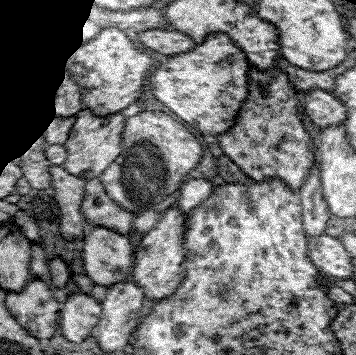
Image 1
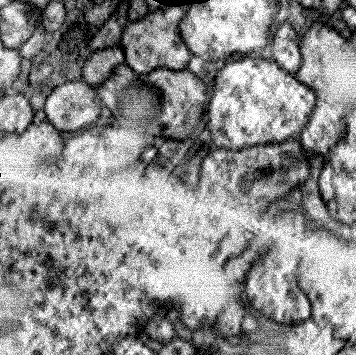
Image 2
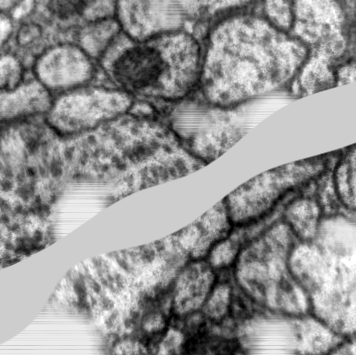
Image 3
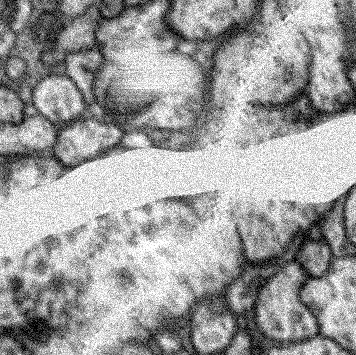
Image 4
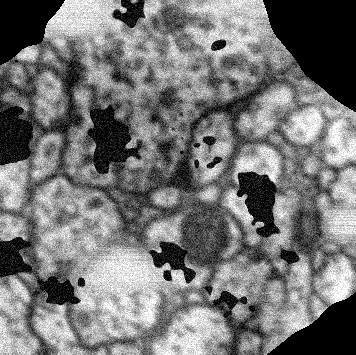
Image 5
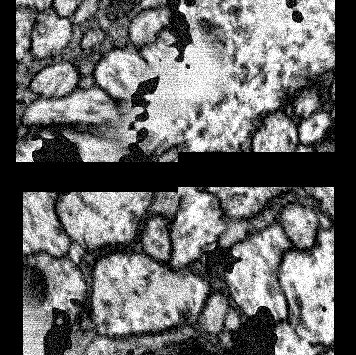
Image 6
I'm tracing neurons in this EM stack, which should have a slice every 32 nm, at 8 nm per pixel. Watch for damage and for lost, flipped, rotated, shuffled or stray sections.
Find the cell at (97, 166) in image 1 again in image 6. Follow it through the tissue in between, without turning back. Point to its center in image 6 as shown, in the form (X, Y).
(35, 222)

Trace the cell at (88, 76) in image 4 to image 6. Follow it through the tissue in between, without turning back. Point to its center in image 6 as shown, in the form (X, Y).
(144, 29)

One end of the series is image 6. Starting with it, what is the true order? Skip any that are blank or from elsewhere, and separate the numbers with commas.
6, 2, 3, 4, 1, 5

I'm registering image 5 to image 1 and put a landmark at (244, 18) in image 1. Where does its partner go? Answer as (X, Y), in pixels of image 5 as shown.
(58, 350)

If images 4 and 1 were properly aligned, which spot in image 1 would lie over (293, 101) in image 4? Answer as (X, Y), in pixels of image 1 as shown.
(249, 81)

